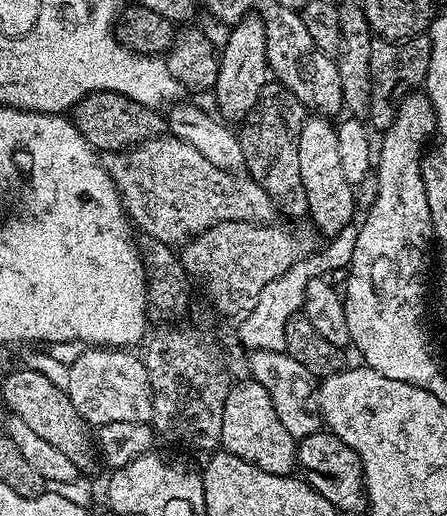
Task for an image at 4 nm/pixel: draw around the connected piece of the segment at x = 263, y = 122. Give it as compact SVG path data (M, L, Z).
M272 79L262 87L258 103L254 103L238 129L247 176L270 195L281 214L302 219L308 217L308 200L306 187L302 187L302 171L298 171L298 135L302 135L305 116L306 110L298 95Z

